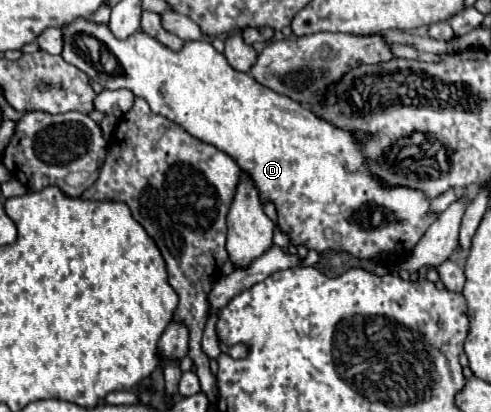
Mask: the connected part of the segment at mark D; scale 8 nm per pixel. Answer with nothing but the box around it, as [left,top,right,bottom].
[61,19,439,259]

